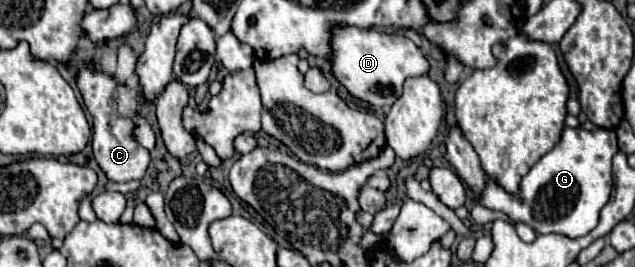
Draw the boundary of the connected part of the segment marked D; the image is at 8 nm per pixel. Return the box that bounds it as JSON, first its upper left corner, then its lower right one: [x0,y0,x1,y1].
[333,27,429,107]

